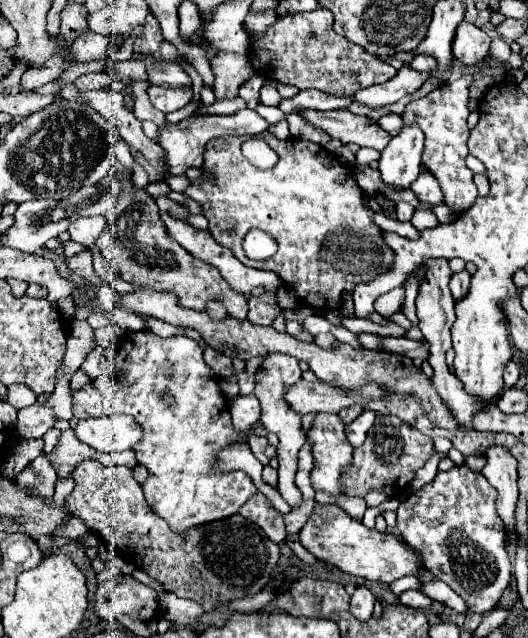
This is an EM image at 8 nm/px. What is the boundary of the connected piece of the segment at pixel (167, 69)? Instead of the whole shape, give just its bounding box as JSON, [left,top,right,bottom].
[132,53,190,87]

